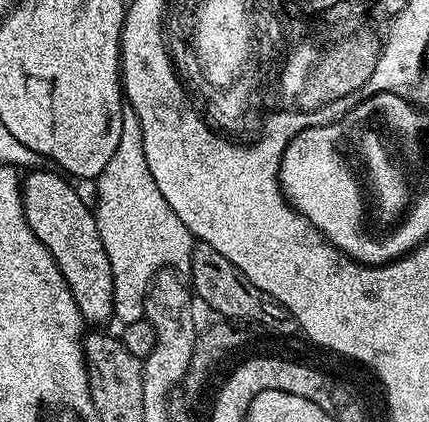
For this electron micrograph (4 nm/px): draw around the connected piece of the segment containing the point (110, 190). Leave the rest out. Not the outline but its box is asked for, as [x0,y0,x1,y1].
[93,107,195,326]

